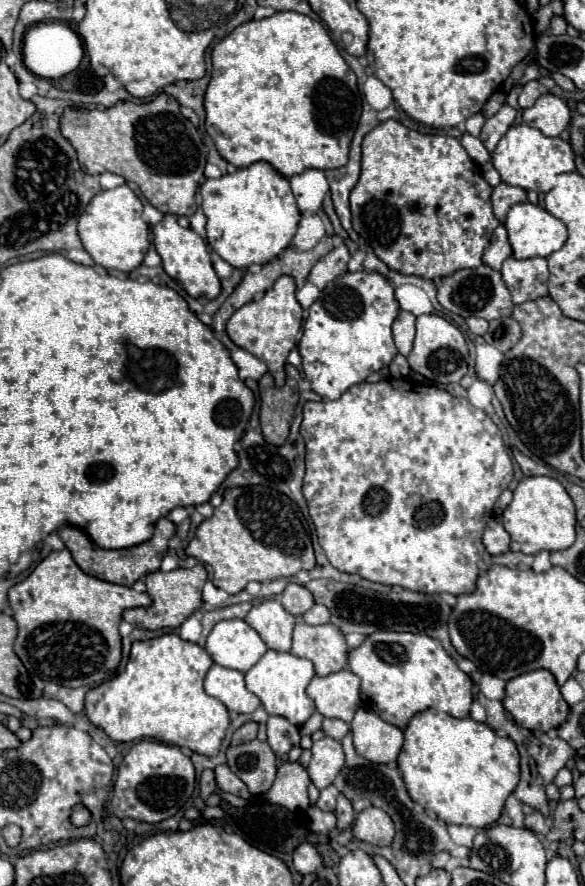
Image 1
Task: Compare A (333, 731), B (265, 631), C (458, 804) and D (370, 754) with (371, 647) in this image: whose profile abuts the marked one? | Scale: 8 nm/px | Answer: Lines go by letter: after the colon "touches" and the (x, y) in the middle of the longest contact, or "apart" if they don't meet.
A: apart
B: apart
C: touches (435, 709)
D: touches (381, 717)

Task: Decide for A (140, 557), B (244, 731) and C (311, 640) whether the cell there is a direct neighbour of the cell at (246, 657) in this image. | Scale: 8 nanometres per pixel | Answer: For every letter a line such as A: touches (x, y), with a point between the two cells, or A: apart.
A: apart
B: apart
C: apart

